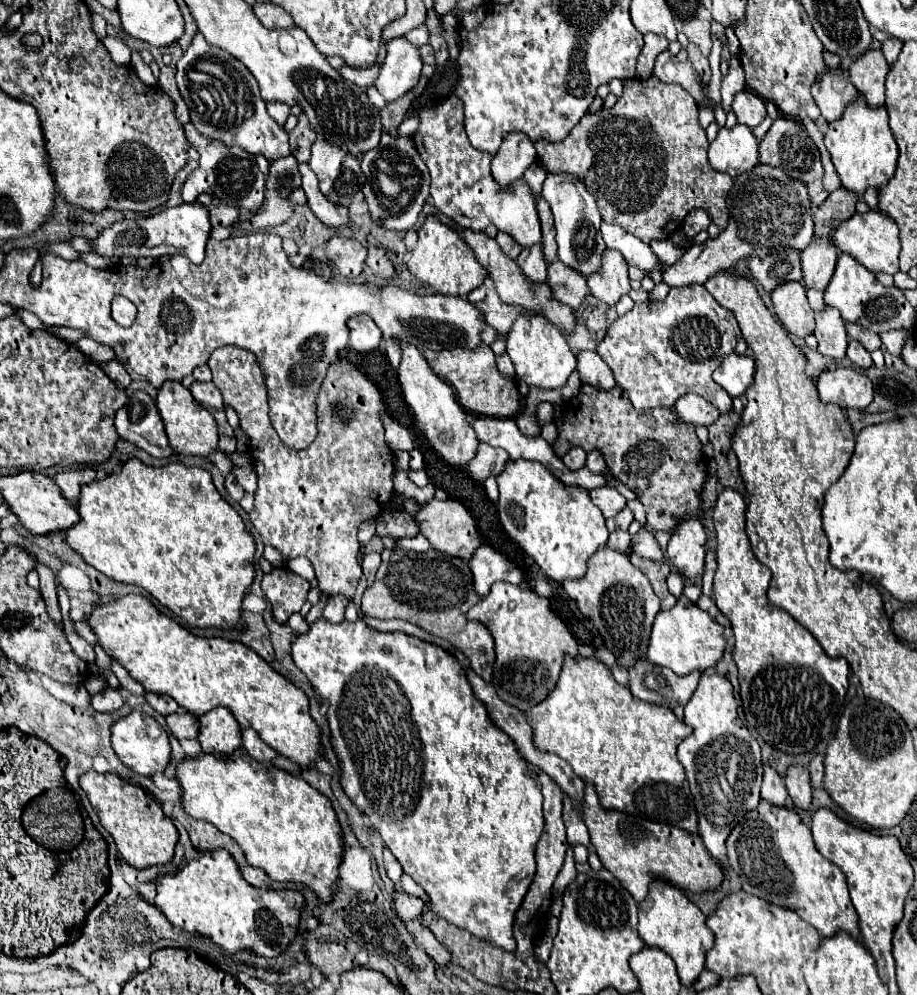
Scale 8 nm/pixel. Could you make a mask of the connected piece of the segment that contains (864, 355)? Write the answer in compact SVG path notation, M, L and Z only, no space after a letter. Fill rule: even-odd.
M854 340L848 344L848 358L852 360L852 364L856 364L862 370L868 370L874 364L872 358L870 358L870 352L866 348L862 348L862 344L858 344Z

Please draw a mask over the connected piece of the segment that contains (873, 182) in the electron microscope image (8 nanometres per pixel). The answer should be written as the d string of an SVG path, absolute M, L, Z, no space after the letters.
M860 94L858 100L846 108L844 116L830 124L824 144L832 156L842 186L858 196L864 196L868 188L882 188L882 184L888 184L890 176L896 172L898 146L888 126L888 112L886 108L868 108Z

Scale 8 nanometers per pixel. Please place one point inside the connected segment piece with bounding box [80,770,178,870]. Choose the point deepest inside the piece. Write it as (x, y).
(145, 836)

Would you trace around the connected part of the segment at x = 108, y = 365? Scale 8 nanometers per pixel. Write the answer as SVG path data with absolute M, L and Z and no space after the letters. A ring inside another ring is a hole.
M116 358L110 360L110 362L102 362L100 368L106 372L106 376L110 376L110 380L114 380L114 384L116 384L118 388L128 388L128 386L130 386L132 380L130 380L126 368L124 368Z

